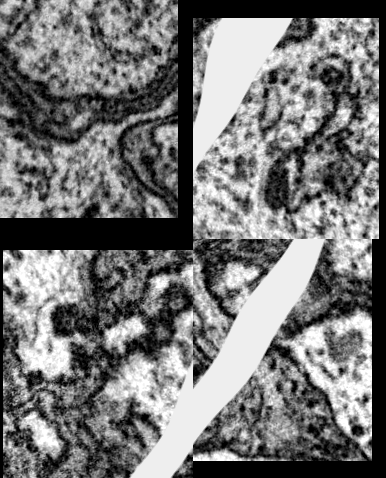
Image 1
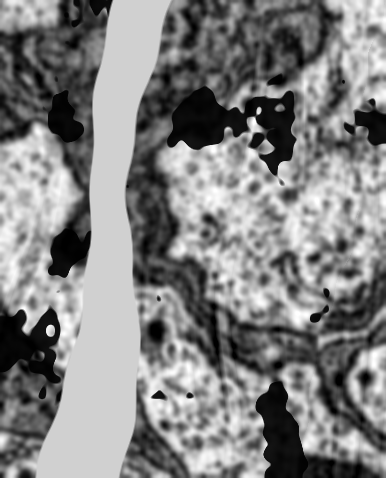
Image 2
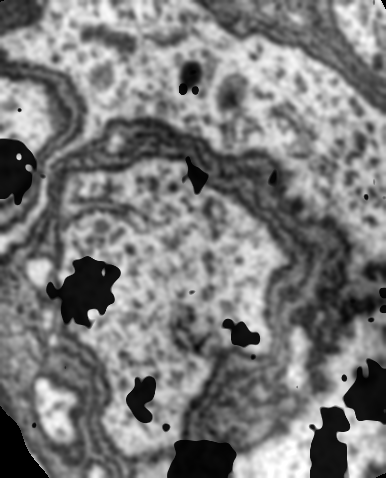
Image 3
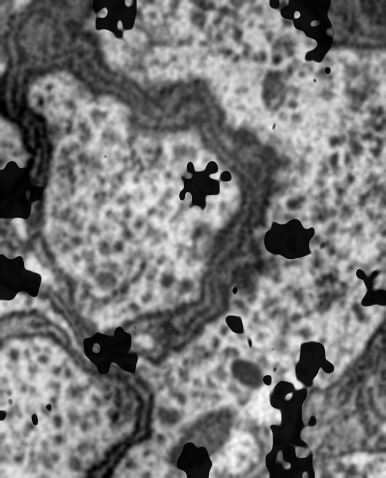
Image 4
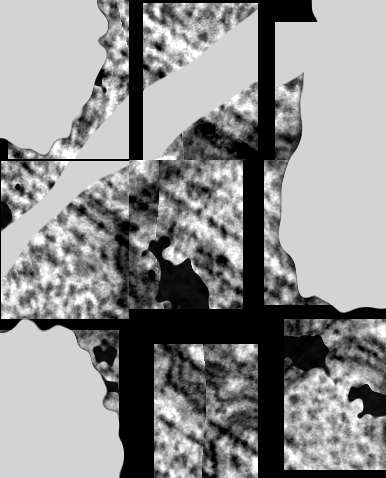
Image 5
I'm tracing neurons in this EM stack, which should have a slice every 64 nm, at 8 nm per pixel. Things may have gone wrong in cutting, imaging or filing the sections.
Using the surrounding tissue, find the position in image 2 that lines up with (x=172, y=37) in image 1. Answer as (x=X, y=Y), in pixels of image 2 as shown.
(x=383, y=259)

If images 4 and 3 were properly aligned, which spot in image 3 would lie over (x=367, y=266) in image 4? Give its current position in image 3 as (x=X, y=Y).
(x=345, y=122)

